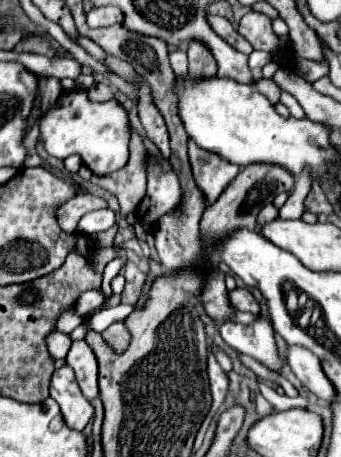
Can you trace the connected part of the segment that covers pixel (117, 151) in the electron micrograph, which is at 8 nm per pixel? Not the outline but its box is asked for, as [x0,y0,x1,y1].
[40,87,130,175]

